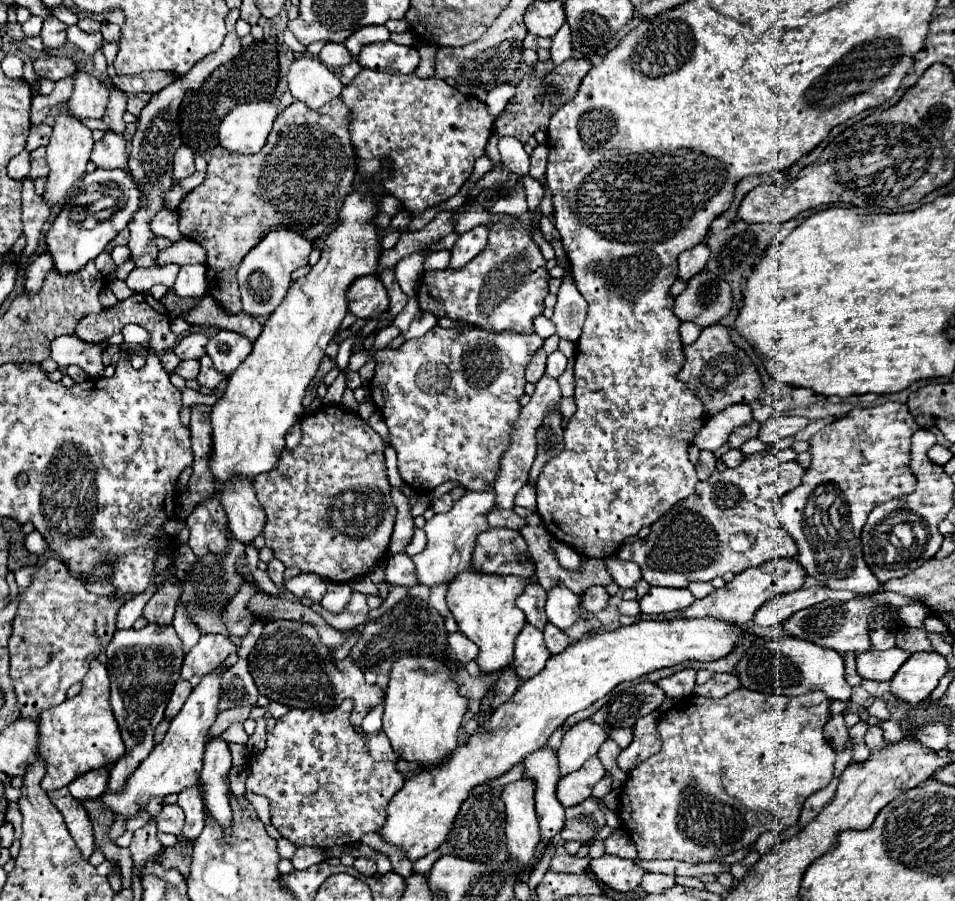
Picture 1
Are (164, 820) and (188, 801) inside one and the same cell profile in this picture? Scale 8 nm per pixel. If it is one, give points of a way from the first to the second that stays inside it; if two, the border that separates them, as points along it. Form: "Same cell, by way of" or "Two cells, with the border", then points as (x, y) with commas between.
Two cells, with the border (177, 803), (178, 806), (180, 806), (180, 808), (184, 810), (186, 815), (186, 824), (184, 824), (184, 829), (181, 835)

